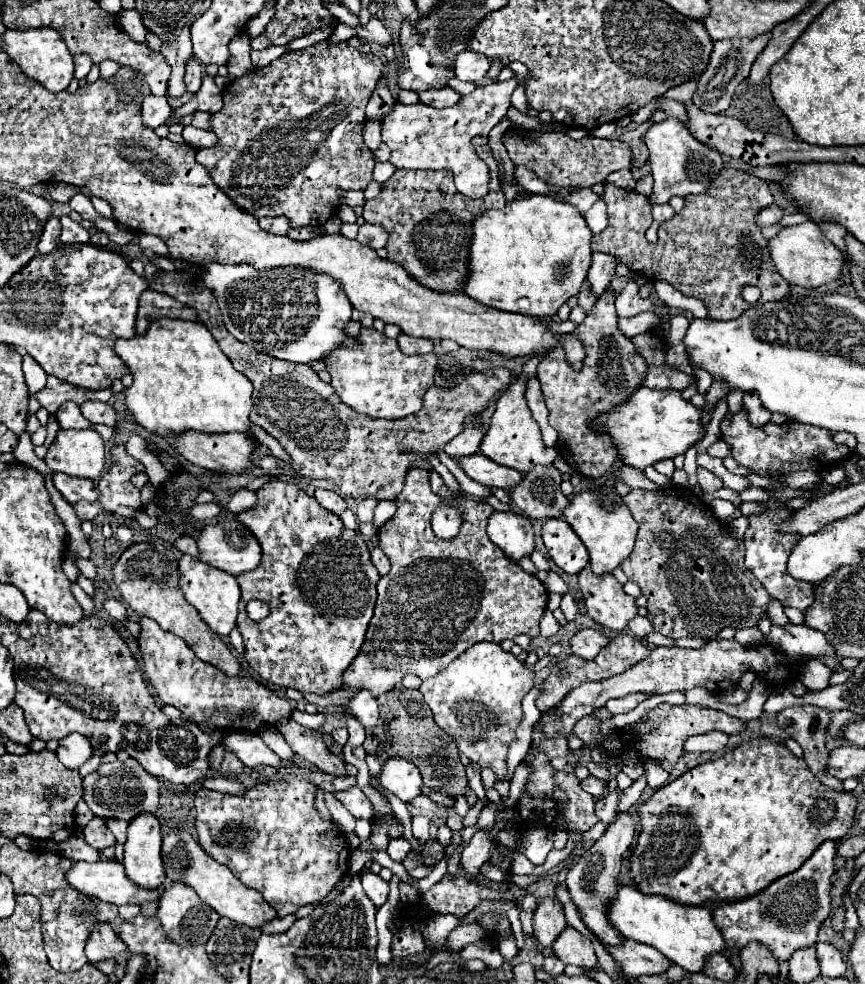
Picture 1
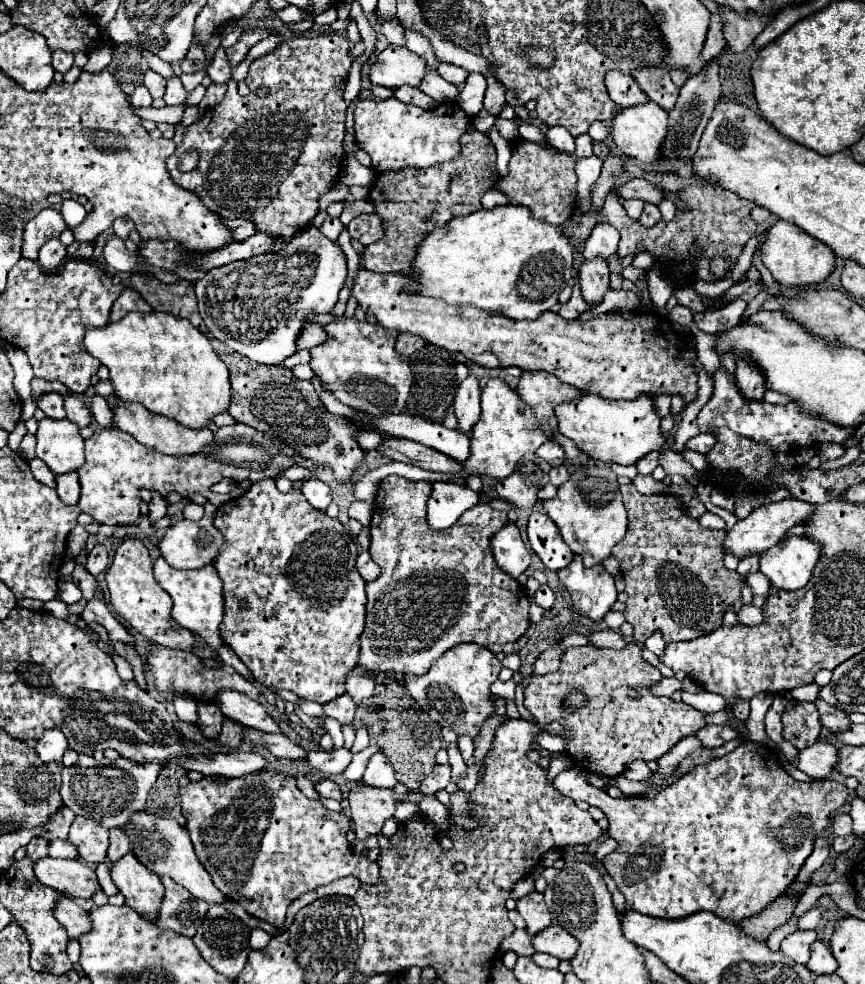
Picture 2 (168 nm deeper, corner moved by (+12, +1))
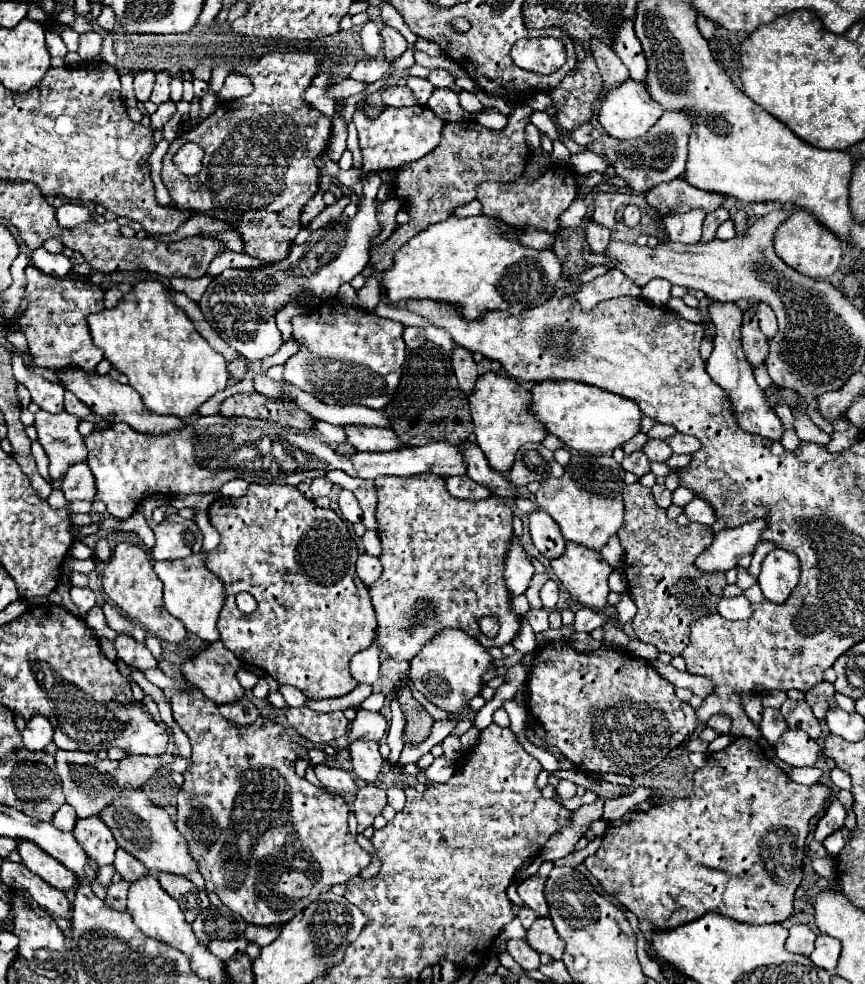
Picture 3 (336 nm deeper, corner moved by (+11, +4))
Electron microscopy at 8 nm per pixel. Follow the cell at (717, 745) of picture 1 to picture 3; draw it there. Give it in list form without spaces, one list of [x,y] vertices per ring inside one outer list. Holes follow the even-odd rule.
[[[712,715],[708,719],[708,727],[712,727],[714,731],[718,731],[722,735],[728,735],[730,733],[730,717],[726,717],[726,715]]]

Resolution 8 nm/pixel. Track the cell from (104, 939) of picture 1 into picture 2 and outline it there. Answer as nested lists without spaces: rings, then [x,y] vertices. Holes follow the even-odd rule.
[[[59,898],[59,902],[53,906],[53,916],[67,930],[69,938],[79,938],[91,928],[91,918],[87,918],[87,912],[71,898]]]

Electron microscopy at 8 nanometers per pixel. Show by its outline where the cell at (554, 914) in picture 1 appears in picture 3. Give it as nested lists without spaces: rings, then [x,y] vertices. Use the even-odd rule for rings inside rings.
[[[532,875],[518,885],[518,895],[524,907],[532,909],[538,917],[548,917],[548,905],[544,899],[544,883],[546,883],[546,877]]]

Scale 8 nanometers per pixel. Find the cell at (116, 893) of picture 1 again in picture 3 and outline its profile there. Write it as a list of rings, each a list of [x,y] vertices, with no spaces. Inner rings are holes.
[[[22,839],[18,843],[18,853],[22,857],[22,863],[54,889],[66,893],[76,885],[76,873],[68,871],[62,863],[56,863],[52,855],[48,855],[46,851],[40,851],[40,847],[36,847],[34,843],[28,843],[26,839]]]

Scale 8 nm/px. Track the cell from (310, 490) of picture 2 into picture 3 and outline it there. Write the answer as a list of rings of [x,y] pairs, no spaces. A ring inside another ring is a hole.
[[[318,477],[312,481],[310,485],[310,491],[312,491],[312,497],[318,499],[318,497],[324,497],[324,495],[330,495],[330,489],[332,489],[332,481],[324,479],[324,477]]]

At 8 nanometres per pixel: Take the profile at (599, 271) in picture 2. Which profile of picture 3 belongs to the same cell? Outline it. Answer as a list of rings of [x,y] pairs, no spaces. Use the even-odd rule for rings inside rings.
[[[590,223],[586,227],[586,243],[590,247],[590,253],[604,253],[604,247],[608,247],[610,243],[610,231],[606,227],[600,227],[596,223]]]

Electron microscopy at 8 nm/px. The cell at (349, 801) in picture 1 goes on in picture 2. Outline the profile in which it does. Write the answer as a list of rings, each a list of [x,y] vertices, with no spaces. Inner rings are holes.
[[[329,778],[319,780],[319,782],[315,784],[315,790],[317,790],[321,796],[325,796],[325,798],[335,798],[335,800],[341,800],[341,798],[343,798],[343,792],[341,792],[339,784],[333,782],[333,780],[329,780]]]

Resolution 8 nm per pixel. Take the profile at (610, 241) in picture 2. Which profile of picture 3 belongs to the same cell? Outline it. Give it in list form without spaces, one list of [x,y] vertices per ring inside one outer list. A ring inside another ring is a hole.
[[[598,193],[594,203],[592,203],[592,221],[600,223],[608,229],[614,231],[616,227],[616,207],[632,203],[632,195],[622,195],[622,193]]]

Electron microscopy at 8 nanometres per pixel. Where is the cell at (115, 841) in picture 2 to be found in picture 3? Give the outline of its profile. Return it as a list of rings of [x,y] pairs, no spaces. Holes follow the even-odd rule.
[[[120,847],[116,851],[114,867],[118,869],[118,873],[122,875],[124,881],[136,881],[136,879],[140,879],[140,877],[144,877],[148,873],[148,869],[138,859],[134,859],[132,855],[128,855],[128,851],[124,851]]]

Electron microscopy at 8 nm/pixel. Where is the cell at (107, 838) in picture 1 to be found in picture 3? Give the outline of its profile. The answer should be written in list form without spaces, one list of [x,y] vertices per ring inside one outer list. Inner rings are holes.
[[[100,817],[78,819],[74,827],[74,837],[86,851],[88,859],[96,861],[98,865],[110,865],[114,861],[118,845],[112,831],[108,831],[108,825]]]

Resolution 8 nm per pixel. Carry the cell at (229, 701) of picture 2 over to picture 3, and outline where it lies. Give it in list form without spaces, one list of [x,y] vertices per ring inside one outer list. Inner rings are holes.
[[[222,641],[208,645],[202,653],[182,665],[184,677],[198,687],[208,699],[216,705],[236,703],[246,693],[236,679],[236,669],[242,667],[242,661],[228,651]]]

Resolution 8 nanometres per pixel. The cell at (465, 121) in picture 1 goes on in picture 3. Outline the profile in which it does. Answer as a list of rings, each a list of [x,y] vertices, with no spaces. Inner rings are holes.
[[[358,107],[354,117],[352,117],[356,129],[358,129],[358,139],[360,139],[360,151],[362,151],[362,165],[364,173],[376,173],[376,171],[394,171],[402,167],[404,163],[412,163],[430,151],[434,151],[440,143],[444,119],[440,119],[434,111],[428,107],[384,107],[378,117],[370,119],[366,115],[364,107]]]

